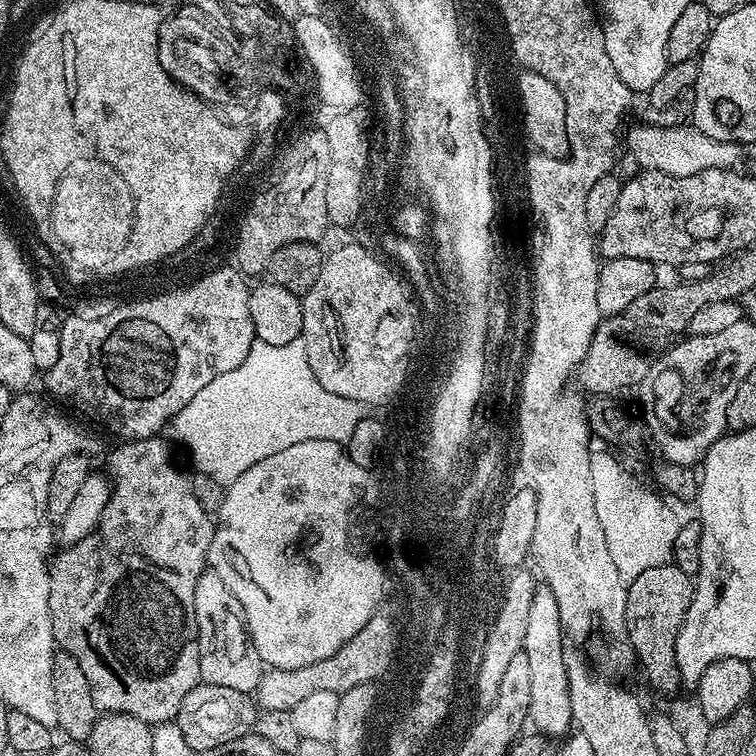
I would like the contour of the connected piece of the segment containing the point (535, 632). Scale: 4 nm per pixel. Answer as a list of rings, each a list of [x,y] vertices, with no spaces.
[[[547,586],[537,587],[534,602],[530,602],[530,618],[526,622],[524,653],[530,666],[530,706],[528,724],[539,735],[549,738],[564,738],[573,731],[570,710],[570,688],[568,686],[568,660],[564,656],[566,633],[560,626],[558,602]]]

